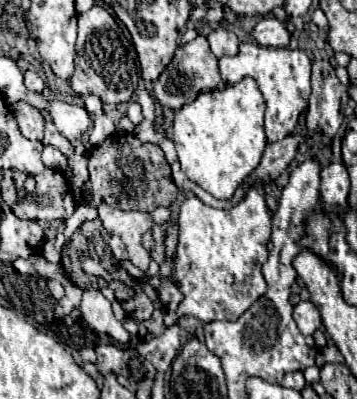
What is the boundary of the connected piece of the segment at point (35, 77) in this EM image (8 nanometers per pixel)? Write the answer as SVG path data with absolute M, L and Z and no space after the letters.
M28 69L26 73L24 73L24 85L30 89L30 91L36 91L36 93L42 93L44 91L44 81L42 81L42 77L34 71L34 69Z

